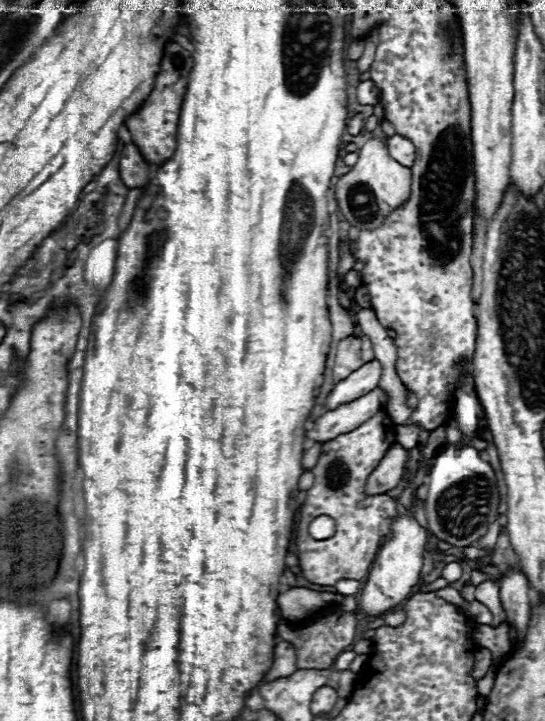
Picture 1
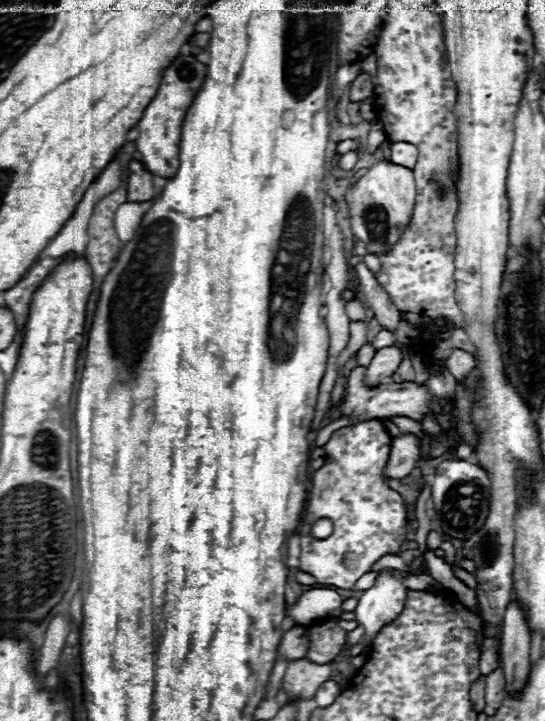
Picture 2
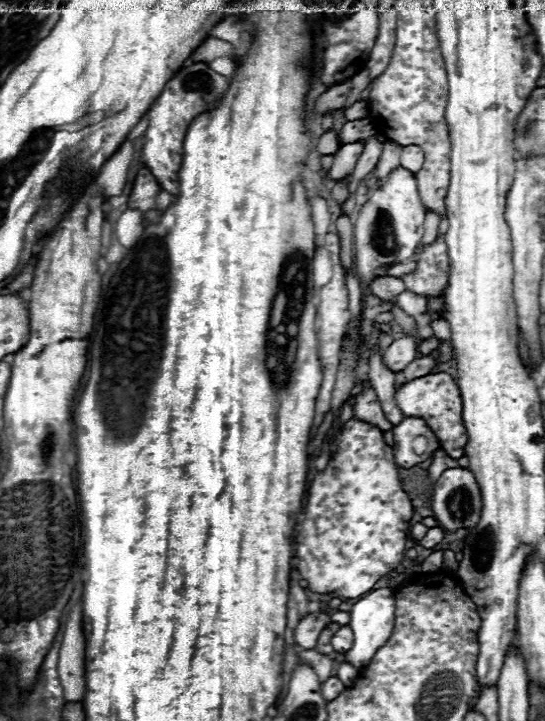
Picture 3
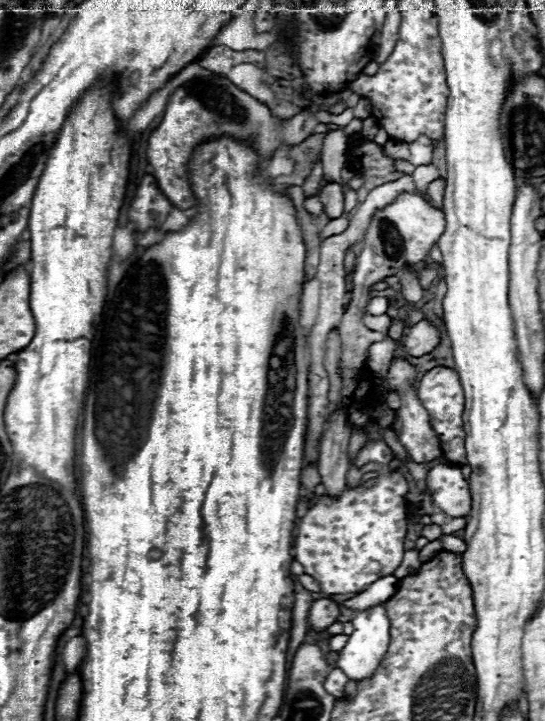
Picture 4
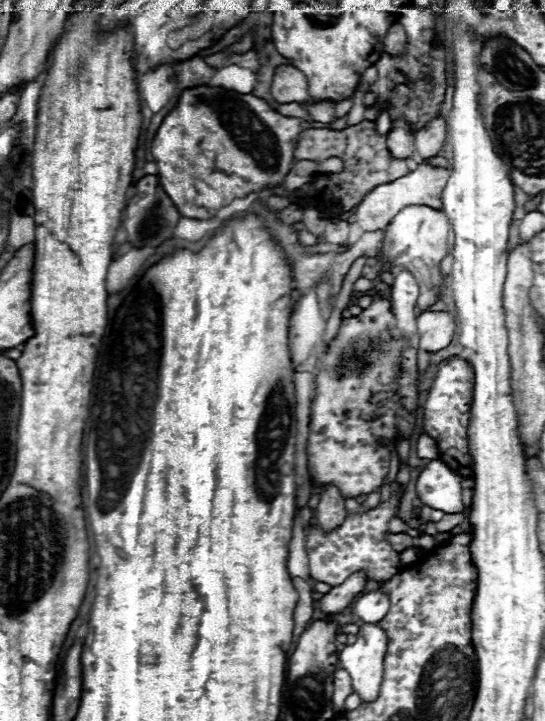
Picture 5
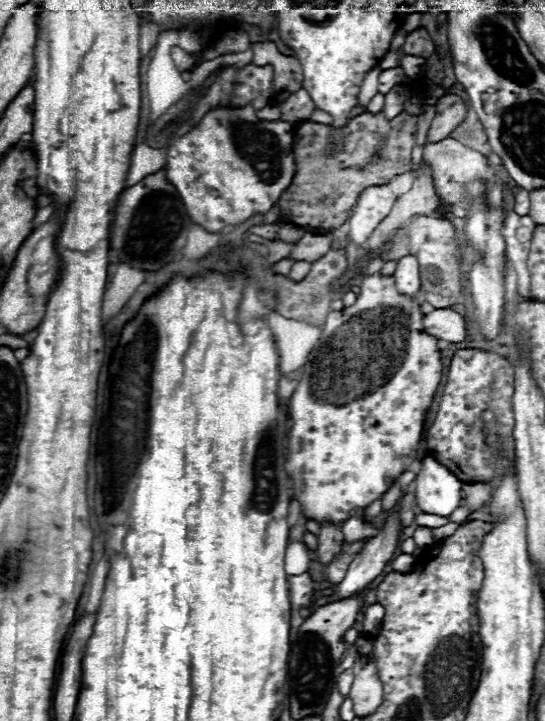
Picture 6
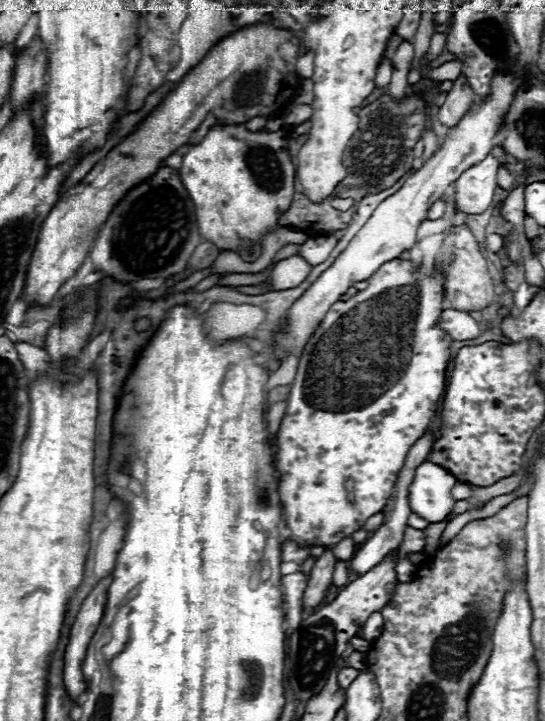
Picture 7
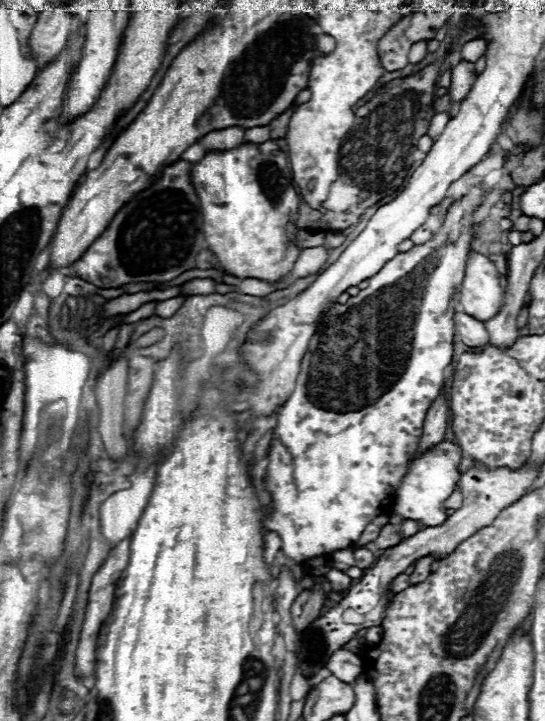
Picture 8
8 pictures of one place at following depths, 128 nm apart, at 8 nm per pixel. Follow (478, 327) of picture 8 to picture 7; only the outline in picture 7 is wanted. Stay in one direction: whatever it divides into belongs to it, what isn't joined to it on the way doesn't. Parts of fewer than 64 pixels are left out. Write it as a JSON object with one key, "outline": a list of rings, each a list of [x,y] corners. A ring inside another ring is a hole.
{"outline":[[[448,308],[440,314],[440,326],[452,336],[452,340],[472,340],[480,336],[478,322],[468,312]]]}

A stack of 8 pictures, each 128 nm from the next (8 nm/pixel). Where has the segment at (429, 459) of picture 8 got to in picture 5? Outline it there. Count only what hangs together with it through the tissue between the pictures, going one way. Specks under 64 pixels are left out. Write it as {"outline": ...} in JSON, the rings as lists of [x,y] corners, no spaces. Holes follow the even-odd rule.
{"outline":[[[430,460],[420,472],[416,490],[424,506],[442,510],[446,514],[462,512],[462,478],[454,474],[442,460]]]}

